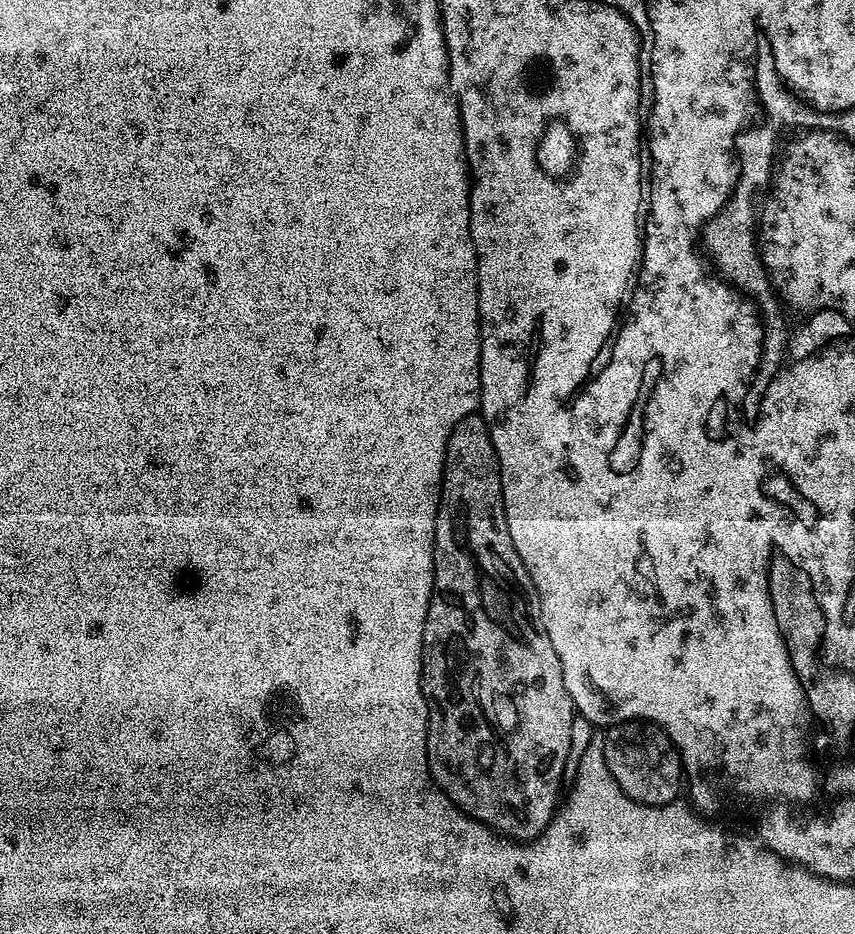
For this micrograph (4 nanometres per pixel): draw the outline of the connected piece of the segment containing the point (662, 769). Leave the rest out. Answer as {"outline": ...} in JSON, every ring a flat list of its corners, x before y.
{"outline":[[629,722,617,724,606,732,604,757,610,774,622,786,622,790,634,802,639,804,671,804,680,792,682,765,680,753,673,750,661,728,647,722]]}

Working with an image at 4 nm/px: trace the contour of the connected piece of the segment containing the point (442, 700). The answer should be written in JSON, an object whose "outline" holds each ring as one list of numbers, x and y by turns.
{"outline":[[479,414,462,418,462,422,454,426,444,455,444,486,440,490,440,509,436,515,434,586,424,627,424,690,434,709,430,716,432,725,428,730,428,769,432,771,432,779,437,786,456,803,456,807,461,812,465,812,474,820,479,820,481,824,495,828,501,836,521,842,531,842,540,837,548,828,561,803,560,783,564,780,564,767,567,766,568,755,572,752,574,709,570,694,566,690,566,682,562,678,562,666,558,662,558,654,542,622,540,599,532,576,526,570,522,558,518,558,518,550,514,550,514,542,510,542,510,526,506,526,498,458,484,417]]}

